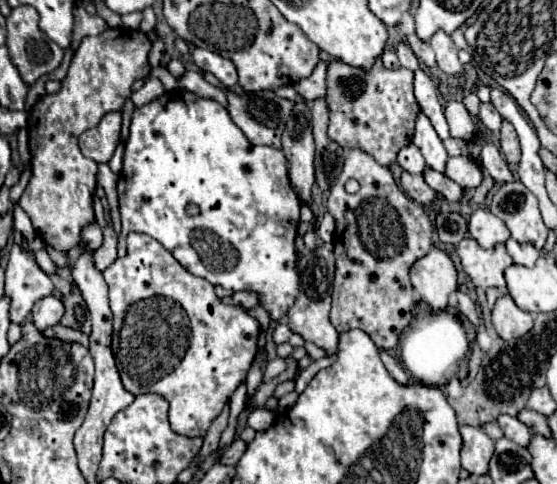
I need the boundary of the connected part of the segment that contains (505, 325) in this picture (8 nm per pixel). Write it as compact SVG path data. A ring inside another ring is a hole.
M505 294L495 302L491 322L493 322L495 332L503 340L511 340L511 338L525 336L533 328L533 314L517 308L513 298Z

